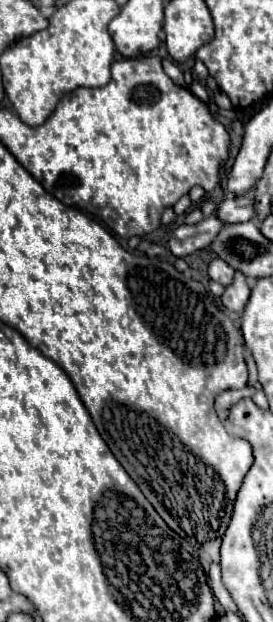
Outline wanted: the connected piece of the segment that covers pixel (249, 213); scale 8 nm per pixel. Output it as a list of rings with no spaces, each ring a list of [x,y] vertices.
[[[225,197],[217,205],[215,215],[221,217],[223,223],[241,223],[241,221],[251,221],[257,217],[255,205],[249,197]]]

